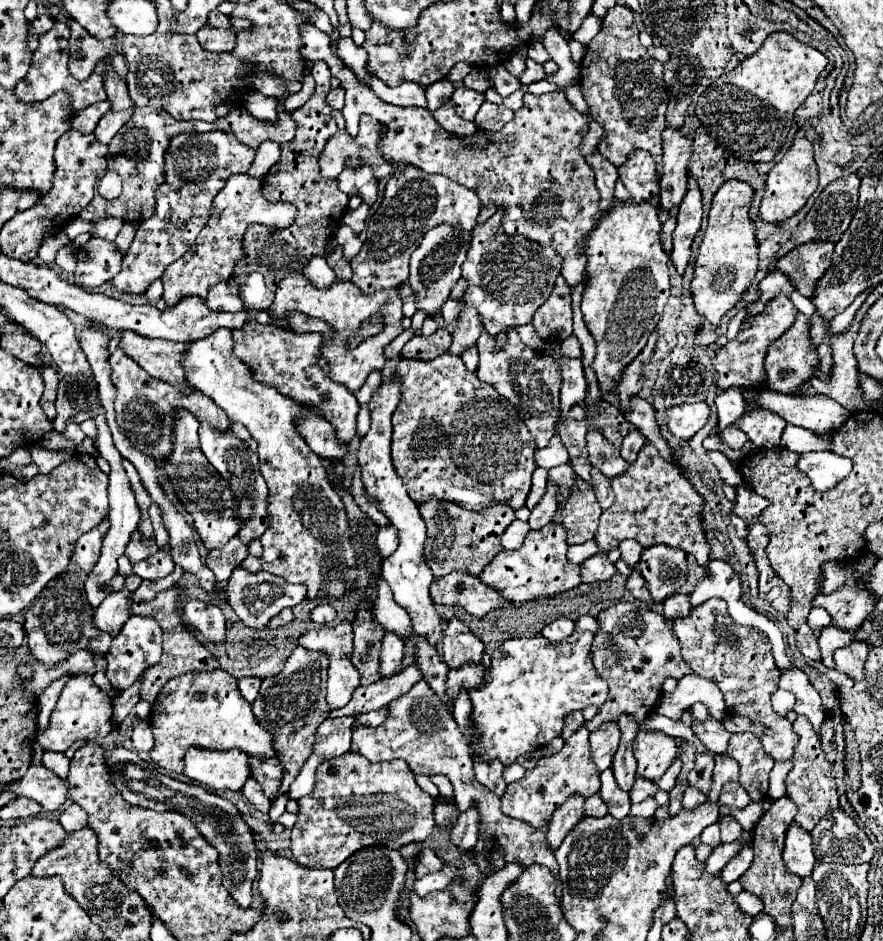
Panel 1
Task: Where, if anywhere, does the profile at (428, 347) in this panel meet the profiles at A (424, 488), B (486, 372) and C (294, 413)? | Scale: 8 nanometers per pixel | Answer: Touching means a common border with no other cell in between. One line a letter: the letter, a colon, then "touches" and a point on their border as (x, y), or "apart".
A: touches (424, 360)
B: apart
C: apart

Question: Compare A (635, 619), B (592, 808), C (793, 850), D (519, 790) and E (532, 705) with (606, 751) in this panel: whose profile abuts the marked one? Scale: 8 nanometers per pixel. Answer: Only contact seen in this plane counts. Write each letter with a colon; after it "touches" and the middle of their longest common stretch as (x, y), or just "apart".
A: touches (603, 725)
B: apart
C: apart
D: touches (591, 754)
E: apart

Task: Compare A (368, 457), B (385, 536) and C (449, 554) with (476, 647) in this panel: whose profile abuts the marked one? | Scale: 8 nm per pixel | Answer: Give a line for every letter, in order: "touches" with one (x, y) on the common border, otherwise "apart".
A: touches (442, 632)
B: apart
C: apart

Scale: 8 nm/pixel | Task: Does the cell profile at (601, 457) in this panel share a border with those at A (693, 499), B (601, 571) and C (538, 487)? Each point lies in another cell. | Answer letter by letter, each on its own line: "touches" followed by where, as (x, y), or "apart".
A: touches (621, 473)
B: apart
C: apart

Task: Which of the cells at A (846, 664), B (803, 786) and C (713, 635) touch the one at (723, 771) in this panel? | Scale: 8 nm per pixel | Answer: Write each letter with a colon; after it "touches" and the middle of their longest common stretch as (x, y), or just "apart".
A: apart
B: apart
C: apart

